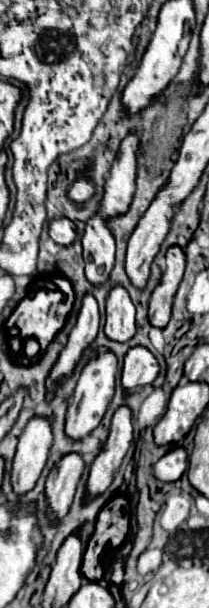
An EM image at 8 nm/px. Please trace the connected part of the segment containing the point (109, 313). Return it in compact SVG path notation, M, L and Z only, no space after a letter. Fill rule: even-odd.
M113 287L107 297L105 307L105 327L107 339L125 343L135 335L135 307L123 287Z

